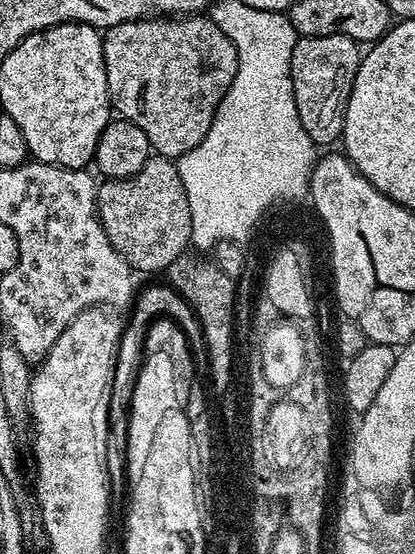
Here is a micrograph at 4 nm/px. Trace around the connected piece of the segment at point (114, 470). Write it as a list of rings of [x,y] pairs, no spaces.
[[[167,283],[161,285],[148,285],[144,290],[137,292],[134,297],[134,304],[131,306],[132,318],[126,321],[120,334],[120,346],[116,356],[114,367],[114,383],[110,387],[110,415],[108,416],[108,438],[106,439],[106,471],[108,482],[113,494],[120,495],[126,489],[126,474],[128,471],[128,416],[132,410],[132,396],[136,380],[140,374],[140,364],[146,360],[144,352],[144,340],[150,323],[157,317],[169,317],[186,335],[188,346],[193,351],[204,349],[204,336],[202,327],[194,315],[194,311],[182,299],[179,293]]]

